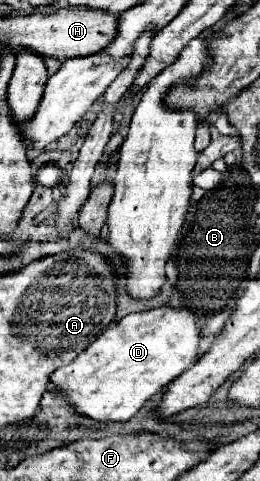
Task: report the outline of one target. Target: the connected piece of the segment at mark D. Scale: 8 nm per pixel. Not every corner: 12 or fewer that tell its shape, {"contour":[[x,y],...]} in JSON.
{"contour":[[199,316],[111,322],[51,380],[79,414],[127,422],[197,360]]}

